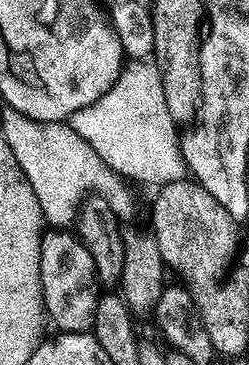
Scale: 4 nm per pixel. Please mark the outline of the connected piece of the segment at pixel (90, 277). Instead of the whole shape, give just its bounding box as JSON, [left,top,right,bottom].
[40,227,99,333]

